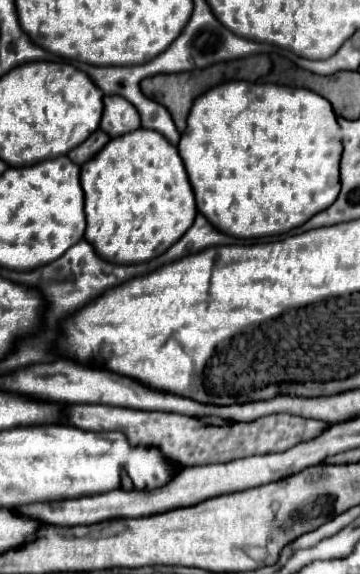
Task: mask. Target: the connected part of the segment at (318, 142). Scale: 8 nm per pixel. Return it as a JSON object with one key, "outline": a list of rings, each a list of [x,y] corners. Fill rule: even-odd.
{"outline":[[[248,81],[216,85],[194,101],[188,127],[178,143],[178,153],[194,189],[198,211],[214,229],[238,239],[286,233],[326,209],[340,193],[340,127],[332,105],[308,89]]]}

